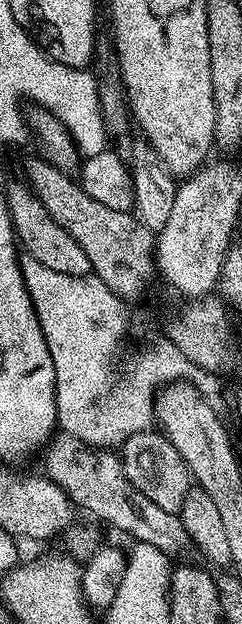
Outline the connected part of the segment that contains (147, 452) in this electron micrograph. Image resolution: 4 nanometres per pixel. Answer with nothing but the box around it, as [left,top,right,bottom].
[119,428,194,514]

